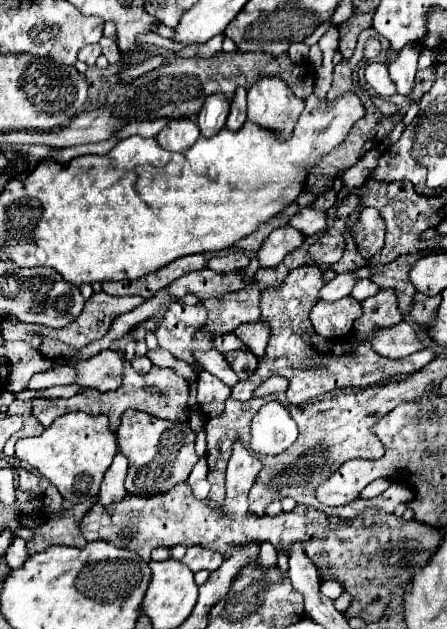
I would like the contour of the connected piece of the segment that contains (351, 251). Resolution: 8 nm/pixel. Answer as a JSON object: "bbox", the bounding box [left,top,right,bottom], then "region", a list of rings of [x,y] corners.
{"bbox":[329,234,367,274],"region":[[[347,234],[347,248],[341,256],[341,260],[333,264],[329,268],[334,270],[337,274],[351,272],[351,270],[357,270],[361,266],[367,266],[367,260],[359,254],[357,246],[355,246],[355,240],[351,234]]]}

